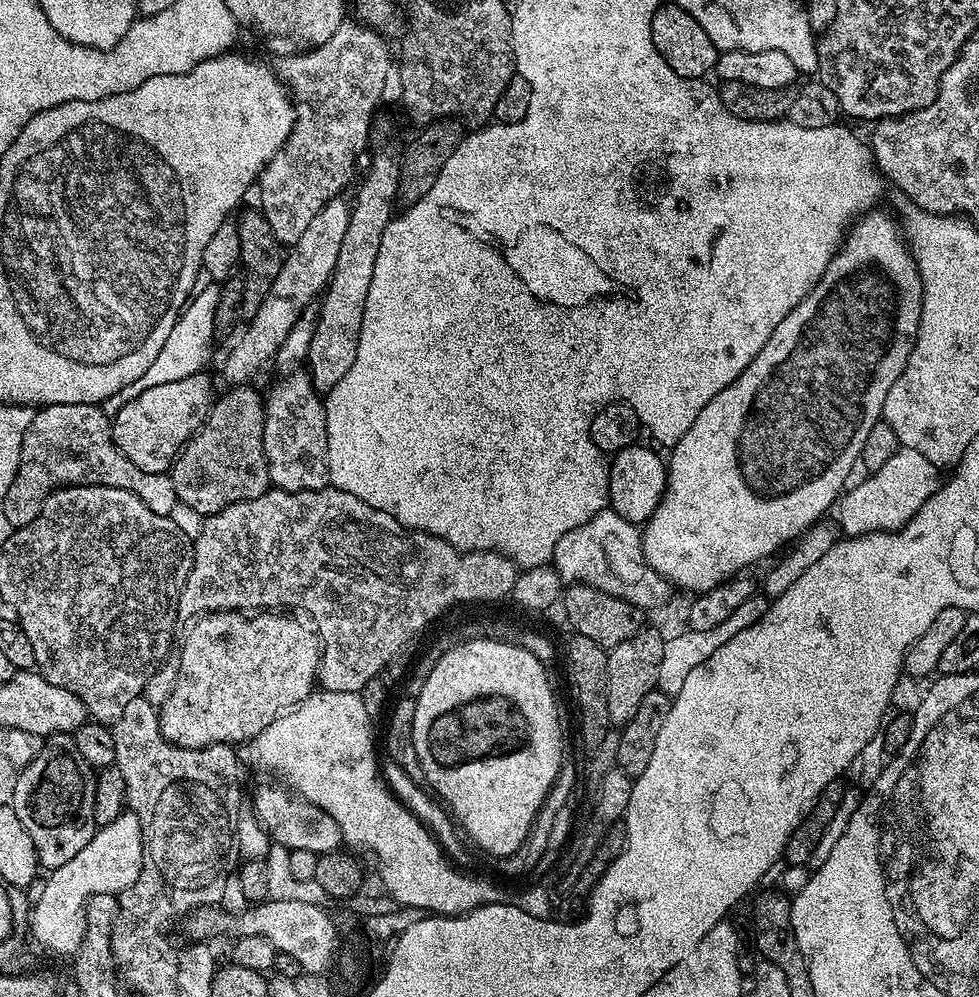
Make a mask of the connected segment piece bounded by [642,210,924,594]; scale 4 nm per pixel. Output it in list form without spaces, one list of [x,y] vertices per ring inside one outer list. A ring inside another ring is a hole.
[[[880,211],[865,212],[849,227],[822,278],[809,290],[806,298],[802,298],[802,302],[798,302],[798,306],[794,306],[794,310],[790,310],[790,314],[778,322],[778,330],[774,330],[774,334],[770,334],[770,342],[758,350],[758,358],[754,358],[754,362],[750,362],[750,366],[746,366],[746,370],[742,370],[742,374],[738,374],[738,378],[734,378],[734,382],[730,382],[722,394],[714,394],[714,398],[702,406],[702,414],[690,422],[690,430],[686,430],[686,434],[682,434],[682,438],[671,445],[672,457],[666,460],[668,484],[664,488],[664,497],[658,502],[648,523],[643,525],[642,539],[646,562],[673,589],[680,591],[681,588],[684,592],[699,594],[739,577],[745,571],[743,568],[774,555],[783,544],[788,546],[798,541],[812,525],[821,521],[823,516],[820,515],[831,504],[833,507],[845,491],[849,483],[848,475],[852,467],[857,467],[866,434],[870,434],[870,426],[881,419],[886,394],[890,394],[890,386],[898,382],[910,358],[922,318],[922,278],[912,257],[912,249],[908,246],[901,225],[897,221],[895,224],[886,213]]]

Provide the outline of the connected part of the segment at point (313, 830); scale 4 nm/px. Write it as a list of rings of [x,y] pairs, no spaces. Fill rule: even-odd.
[[[287,787],[258,789],[256,797],[250,801],[250,807],[272,844],[280,844],[291,851],[310,850],[317,854],[341,851],[344,835],[342,830],[338,830],[338,822],[334,822],[326,810],[300,799],[299,795],[293,794]]]

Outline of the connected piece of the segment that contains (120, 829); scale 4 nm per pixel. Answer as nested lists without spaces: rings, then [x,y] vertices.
[[[123,811],[109,825],[97,827],[95,834],[66,862],[66,866],[58,866],[47,873],[48,881],[40,892],[40,897],[34,900],[30,908],[30,936],[36,939],[36,944],[44,952],[52,956],[75,957],[76,951],[82,946],[82,938],[86,934],[86,914],[88,904],[98,894],[110,894],[119,897],[132,883],[139,878],[140,871],[144,868],[144,839],[136,815],[130,811]]]

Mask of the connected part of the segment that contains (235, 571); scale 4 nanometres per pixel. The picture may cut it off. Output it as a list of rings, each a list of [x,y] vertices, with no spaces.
[[[331,486],[319,488],[316,492],[287,492],[281,488],[269,487],[258,498],[250,498],[242,502],[234,502],[226,506],[218,514],[207,517],[204,529],[199,538],[194,541],[192,549],[192,569],[186,578],[186,586],[182,586],[180,595],[179,615],[199,618],[210,612],[240,612],[241,610],[292,610],[301,608],[306,615],[312,616],[316,623],[315,635],[322,645],[320,654],[320,670],[318,684],[325,692],[358,692],[363,690],[366,682],[379,677],[392,660],[392,655],[407,642],[411,636],[416,636],[431,620],[436,620],[447,608],[455,604],[484,604],[487,600],[500,600],[511,597],[512,587],[516,581],[518,569],[516,563],[500,552],[458,552],[444,540],[425,532],[414,532],[403,528],[393,516],[382,510],[374,510],[366,506],[354,494],[343,492]]]

